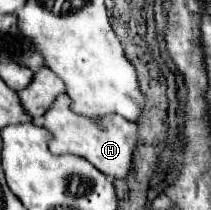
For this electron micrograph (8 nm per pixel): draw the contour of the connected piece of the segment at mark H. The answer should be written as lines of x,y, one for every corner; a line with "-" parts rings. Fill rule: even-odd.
61,94
55,104
47,110
43,116
43,128
47,128
53,134
53,140
49,142
49,150
53,154
75,154
91,162
99,172
111,176
111,178
127,178
133,162
133,152
137,146
137,124
129,122
121,116
107,116
103,118
105,130
101,130
93,120
79,116
71,110
71,98
67,94

